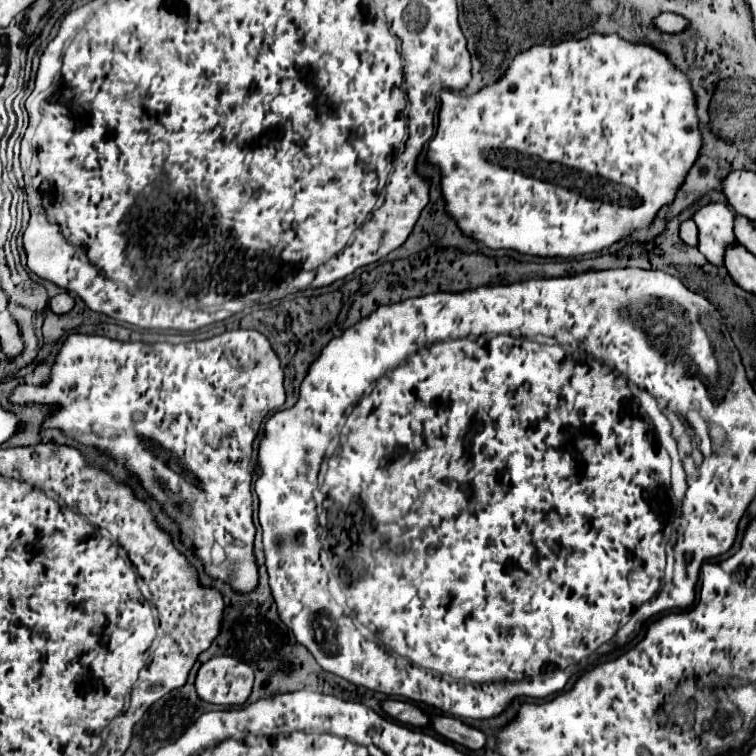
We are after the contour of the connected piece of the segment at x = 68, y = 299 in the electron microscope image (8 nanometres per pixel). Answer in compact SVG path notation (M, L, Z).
M66 292L64 294L58 294L58 296L54 296L50 300L50 308L56 314L66 314L66 312L70 312L74 308L74 298L70 294L66 294Z

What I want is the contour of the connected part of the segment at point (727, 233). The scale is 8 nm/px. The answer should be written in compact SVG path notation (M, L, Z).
M708 204L694 214L700 230L698 250L714 266L724 266L724 254L730 244L736 244L734 214L724 204Z

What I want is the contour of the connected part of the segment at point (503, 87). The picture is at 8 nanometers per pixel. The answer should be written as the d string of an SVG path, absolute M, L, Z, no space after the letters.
M590 34L588 38L568 40L558 46L532 46L528 50L522 50L498 80L486 84L470 96L444 90L440 102L438 130L428 144L426 162L442 172L440 186L442 198L446 202L446 214L456 220L464 236L472 238L474 242L486 244L490 250L516 250L520 254L538 258L572 258L610 248L614 242L630 236L634 230L652 226L658 210L674 202L678 188L684 184L684 178L698 160L702 148L696 94L692 90L688 74L676 68L674 62L668 60L668 56L652 44L630 42L620 38L618 34Z

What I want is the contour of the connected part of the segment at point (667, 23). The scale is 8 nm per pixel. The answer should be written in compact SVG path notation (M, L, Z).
M666 12L666 14L660 14L656 18L656 26L662 30L662 32L668 32L668 34L674 34L674 32L682 32L690 26L690 22L680 16L680 14L674 14L674 12Z

